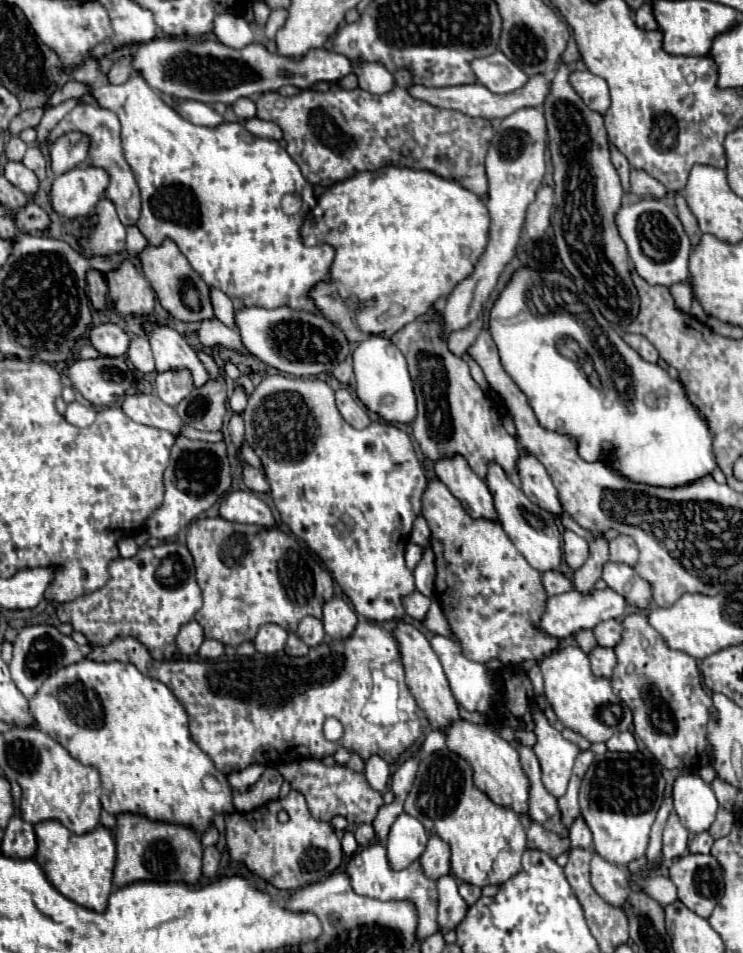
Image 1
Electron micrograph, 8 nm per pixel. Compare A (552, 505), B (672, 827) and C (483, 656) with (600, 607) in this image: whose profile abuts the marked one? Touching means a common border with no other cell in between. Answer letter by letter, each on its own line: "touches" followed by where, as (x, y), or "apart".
A: apart
B: apart
C: touches (543, 630)

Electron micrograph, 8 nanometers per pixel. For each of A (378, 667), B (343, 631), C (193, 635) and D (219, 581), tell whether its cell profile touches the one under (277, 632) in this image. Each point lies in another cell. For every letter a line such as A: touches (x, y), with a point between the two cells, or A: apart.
A: touches (272, 654)
B: apart
C: apart
D: touches (274, 624)

